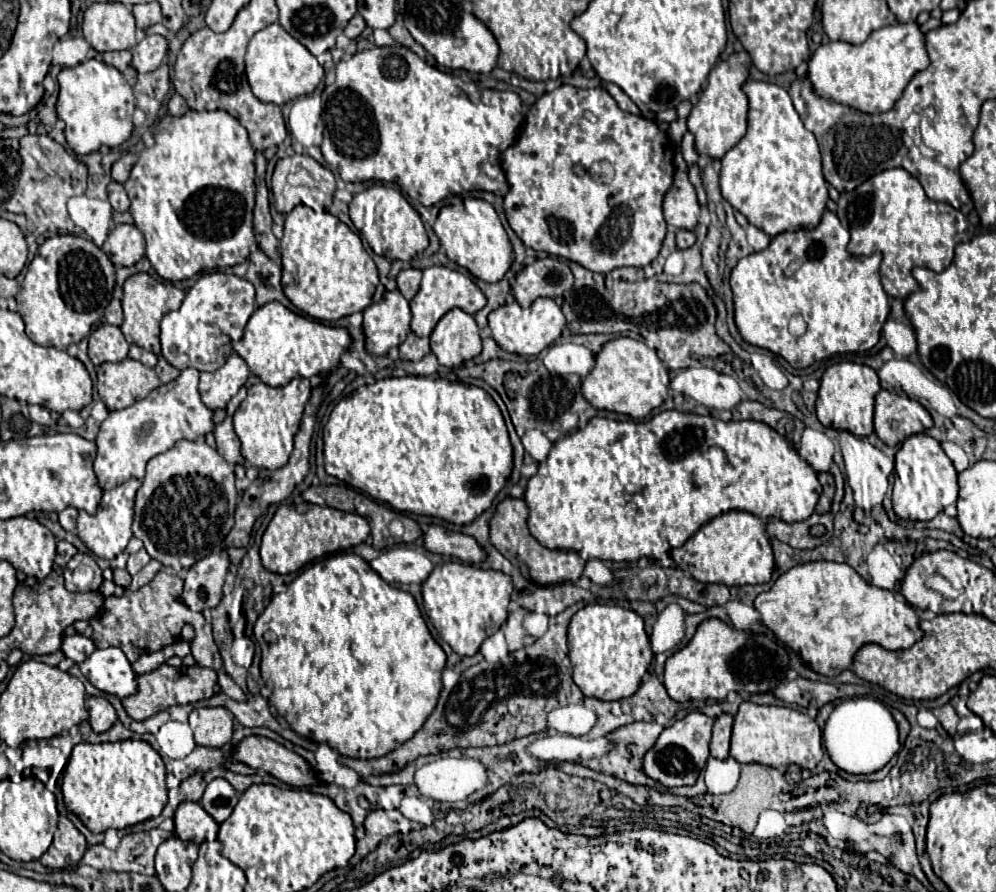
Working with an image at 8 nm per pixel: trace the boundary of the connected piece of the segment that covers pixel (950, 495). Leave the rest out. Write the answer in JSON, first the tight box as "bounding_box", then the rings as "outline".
{"bounding_box":[893,433,957,521],"outline":[[[927,433],[911,435],[903,441],[895,455],[895,483],[893,483],[893,511],[899,519],[929,521],[939,511],[957,501],[957,471],[951,459],[943,453],[939,441]]]}

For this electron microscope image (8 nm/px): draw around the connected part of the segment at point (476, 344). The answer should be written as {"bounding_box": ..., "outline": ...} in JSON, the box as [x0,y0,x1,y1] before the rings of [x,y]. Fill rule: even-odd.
{"bounding_box":[431,309,481,367],"outline":[[[451,309],[431,333],[431,351],[445,367],[457,367],[481,353],[481,337],[473,315]]]}

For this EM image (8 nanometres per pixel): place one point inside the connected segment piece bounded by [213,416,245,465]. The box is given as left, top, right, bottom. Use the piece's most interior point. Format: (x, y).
(228, 445)

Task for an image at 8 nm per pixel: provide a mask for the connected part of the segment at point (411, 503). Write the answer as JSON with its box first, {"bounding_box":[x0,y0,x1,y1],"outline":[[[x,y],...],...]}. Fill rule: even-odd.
{"bounding_box":[323,375,513,525],"outline":[[[403,375],[403,377],[385,377],[375,381],[373,385],[359,387],[351,397],[341,399],[335,409],[329,415],[329,421],[323,429],[323,441],[325,441],[325,471],[339,481],[345,481],[349,487],[353,487],[359,493],[365,493],[377,501],[389,503],[393,509],[403,513],[415,513],[415,515],[429,515],[439,517],[455,525],[467,525],[475,517],[479,517],[483,511],[487,511],[497,497],[497,493],[507,483],[511,469],[513,469],[513,447],[509,441],[509,433],[503,421],[503,415],[497,407],[497,403],[491,399],[487,391],[483,391],[475,385],[462,382],[451,382],[447,379],[431,379],[419,377],[419,375]]]}

